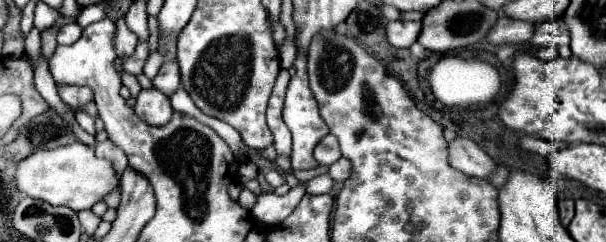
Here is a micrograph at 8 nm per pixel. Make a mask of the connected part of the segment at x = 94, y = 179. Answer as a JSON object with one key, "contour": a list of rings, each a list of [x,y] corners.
{"contour":[[[81,142],[55,150],[39,150],[17,164],[17,188],[21,194],[45,200],[53,206],[67,206],[75,212],[91,210],[119,186],[117,172],[109,160],[95,156],[93,148]]]}

